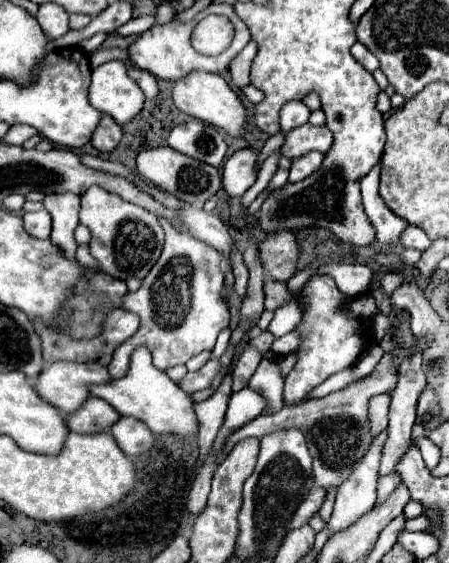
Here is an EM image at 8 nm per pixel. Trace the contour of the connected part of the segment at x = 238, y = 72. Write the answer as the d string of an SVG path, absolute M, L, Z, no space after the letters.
M251 40L238 56L228 64L228 72L230 72L230 76L232 76L232 82L234 82L238 88L250 84L250 78L248 78L248 76L250 76L250 64L252 64L252 60L254 60L257 51L257 44Z

